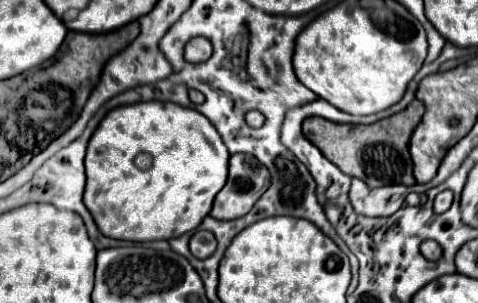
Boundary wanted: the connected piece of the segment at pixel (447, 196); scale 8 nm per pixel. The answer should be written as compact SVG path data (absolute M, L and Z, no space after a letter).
M441 191L437 197L435 197L435 203L433 203L433 211L435 213L445 213L449 207L451 207L451 201L453 201L453 193L451 191Z

